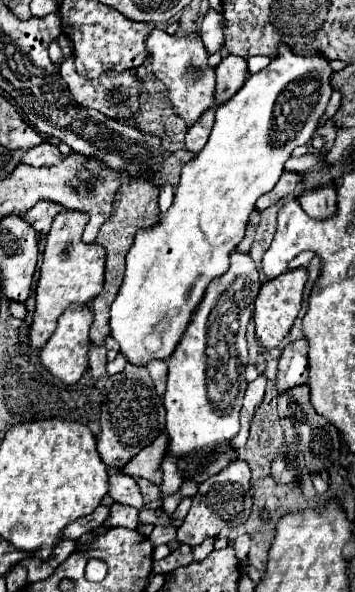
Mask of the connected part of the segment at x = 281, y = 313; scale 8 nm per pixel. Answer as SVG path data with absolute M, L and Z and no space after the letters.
M289 269L287 273L265 281L259 289L259 295L255 299L255 311L253 311L253 319L255 319L255 335L259 339L259 343L265 349L273 349L279 347L283 337L289 333L299 309L301 309L301 297L303 297L303 287L307 281L307 269Z

